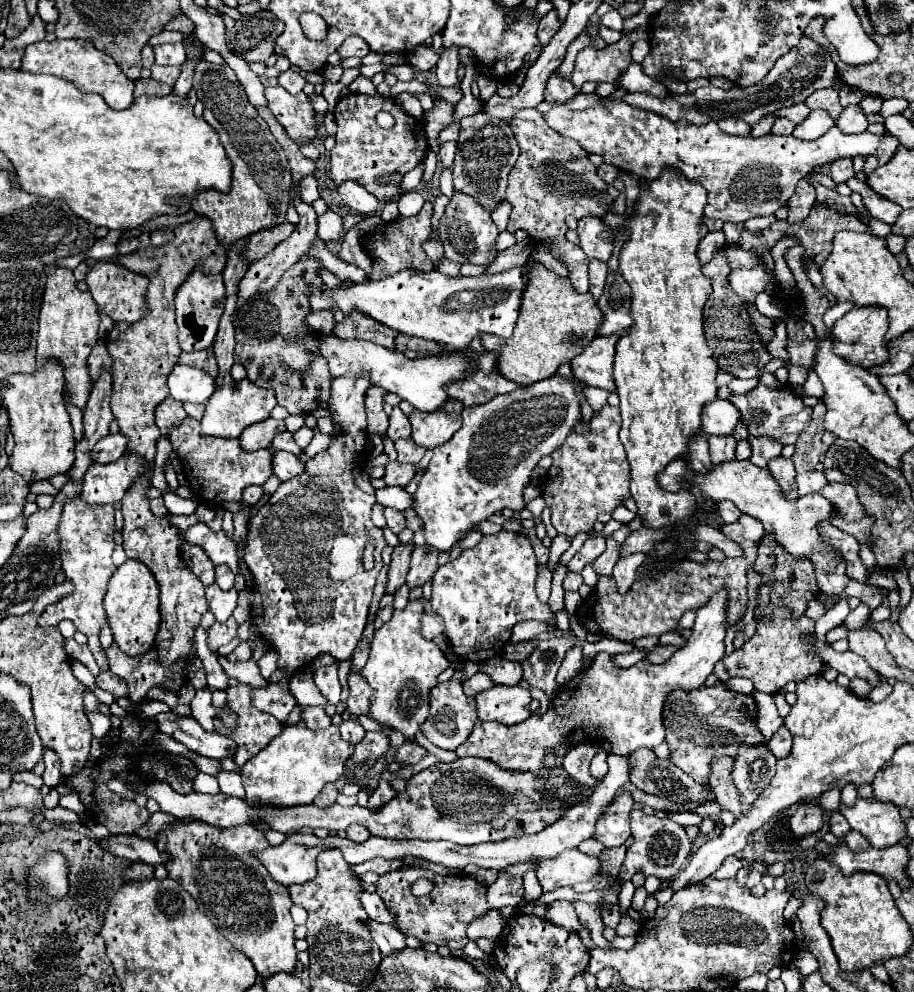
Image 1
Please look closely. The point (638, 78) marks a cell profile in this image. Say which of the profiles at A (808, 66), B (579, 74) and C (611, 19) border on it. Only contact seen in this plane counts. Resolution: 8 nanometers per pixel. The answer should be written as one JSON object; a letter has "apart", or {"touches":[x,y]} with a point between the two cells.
{"A":{"touches":[648,93]},"B":{"touches":[621,71]},"C":"apart"}

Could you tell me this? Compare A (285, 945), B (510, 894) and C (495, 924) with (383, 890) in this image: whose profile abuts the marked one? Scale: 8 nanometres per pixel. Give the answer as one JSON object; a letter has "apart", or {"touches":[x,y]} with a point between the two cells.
{"A":"apart","B":{"touches":[485,898]},"C":{"touches":[471,921]}}

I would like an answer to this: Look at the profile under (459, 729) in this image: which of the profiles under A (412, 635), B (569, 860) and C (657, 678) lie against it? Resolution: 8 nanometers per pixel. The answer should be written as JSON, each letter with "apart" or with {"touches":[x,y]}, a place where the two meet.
{"A":{"touches":[428,707]},"B":"apart","C":{"touches":[468,735]}}

